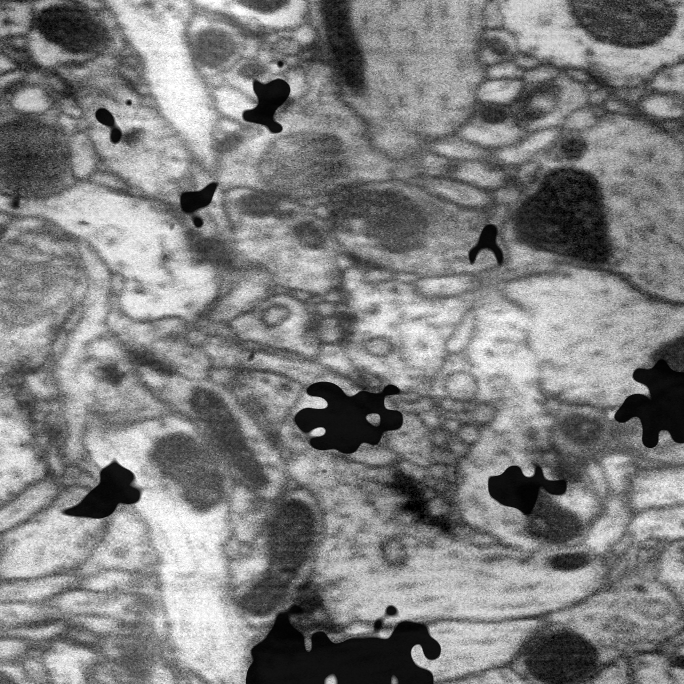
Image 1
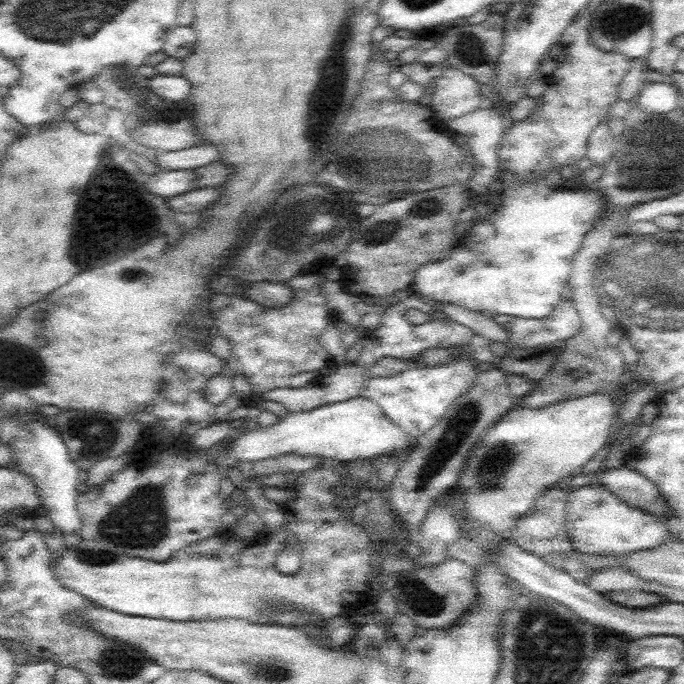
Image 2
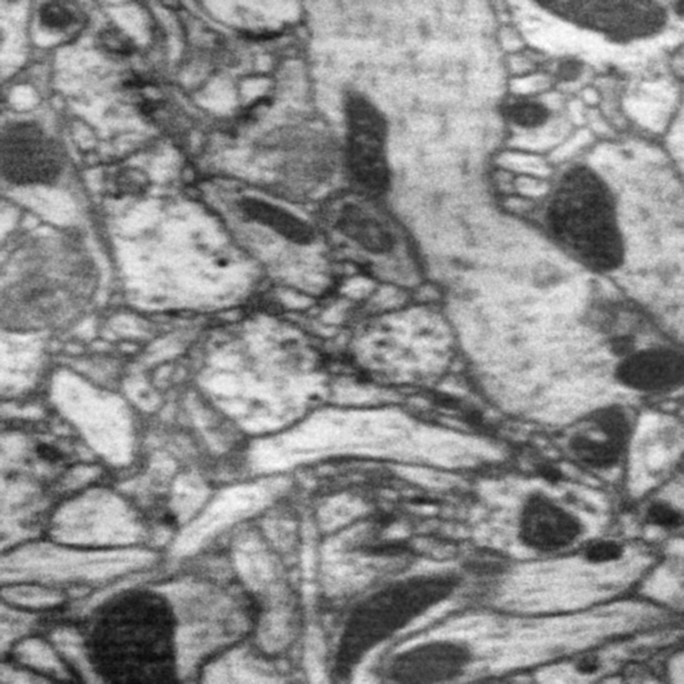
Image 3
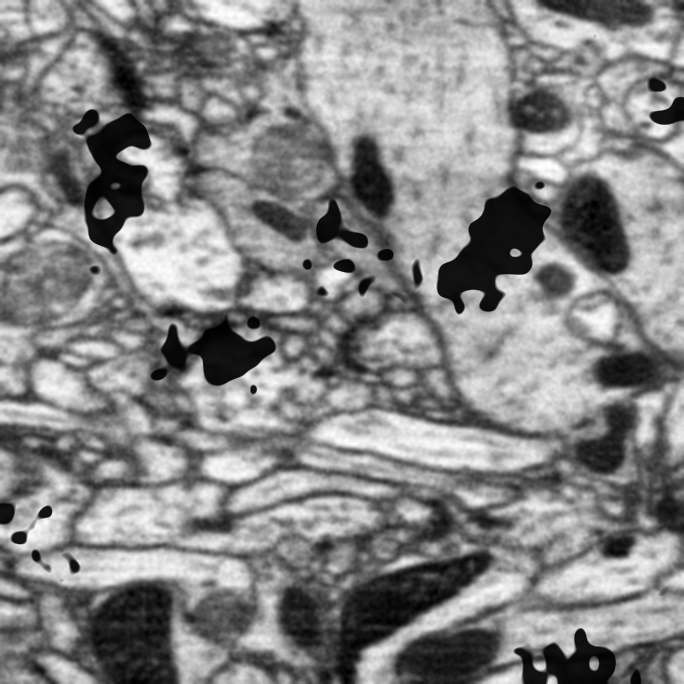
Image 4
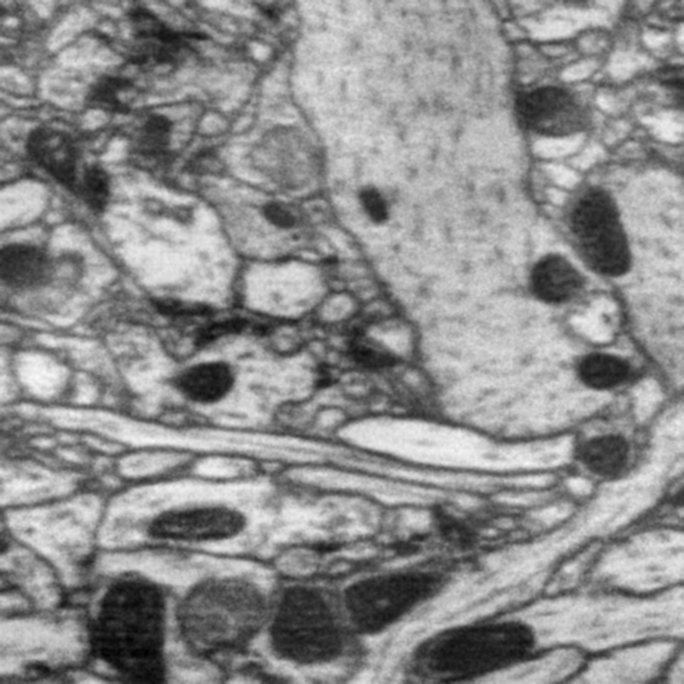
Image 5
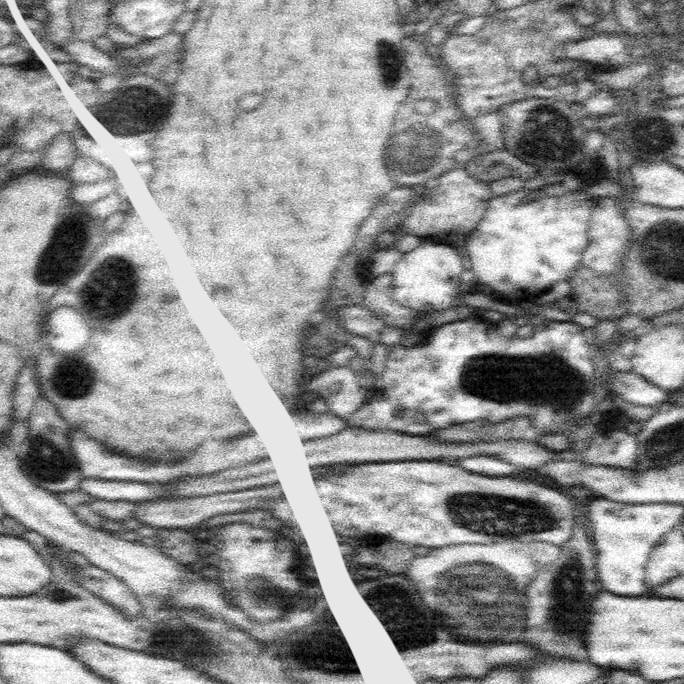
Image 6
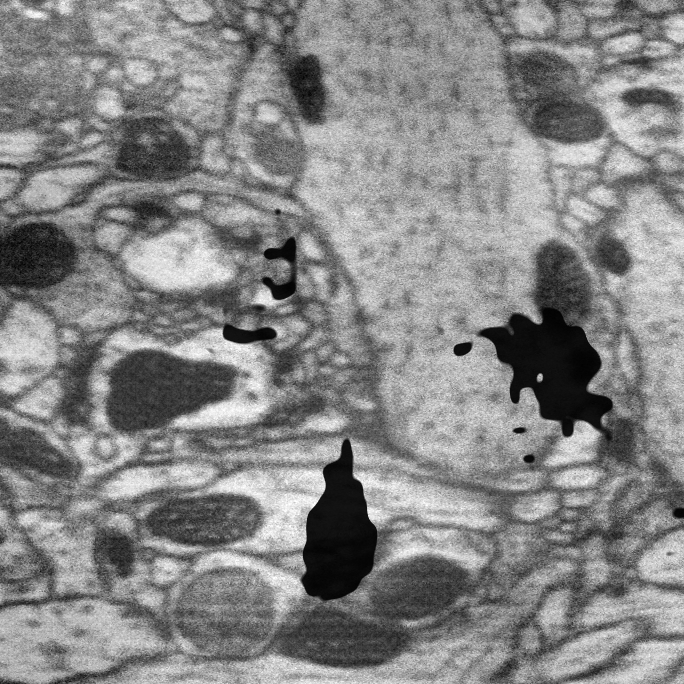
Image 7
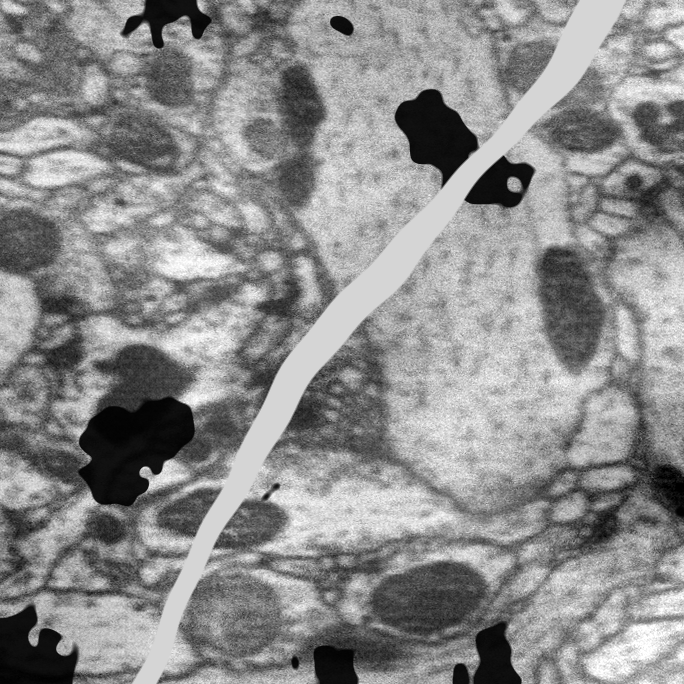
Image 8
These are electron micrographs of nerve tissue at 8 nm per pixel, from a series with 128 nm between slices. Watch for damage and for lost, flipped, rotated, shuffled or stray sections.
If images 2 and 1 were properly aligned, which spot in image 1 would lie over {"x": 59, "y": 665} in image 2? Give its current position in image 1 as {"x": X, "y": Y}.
{"x": 624, "y": 665}

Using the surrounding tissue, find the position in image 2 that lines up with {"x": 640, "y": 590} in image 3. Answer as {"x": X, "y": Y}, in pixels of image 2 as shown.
{"x": 43, "y": 590}

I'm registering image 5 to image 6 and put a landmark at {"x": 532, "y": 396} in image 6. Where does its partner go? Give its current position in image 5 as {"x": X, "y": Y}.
{"x": 161, "y": 402}

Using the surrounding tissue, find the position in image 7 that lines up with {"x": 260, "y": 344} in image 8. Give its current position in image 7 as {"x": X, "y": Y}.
{"x": 270, "y": 351}

